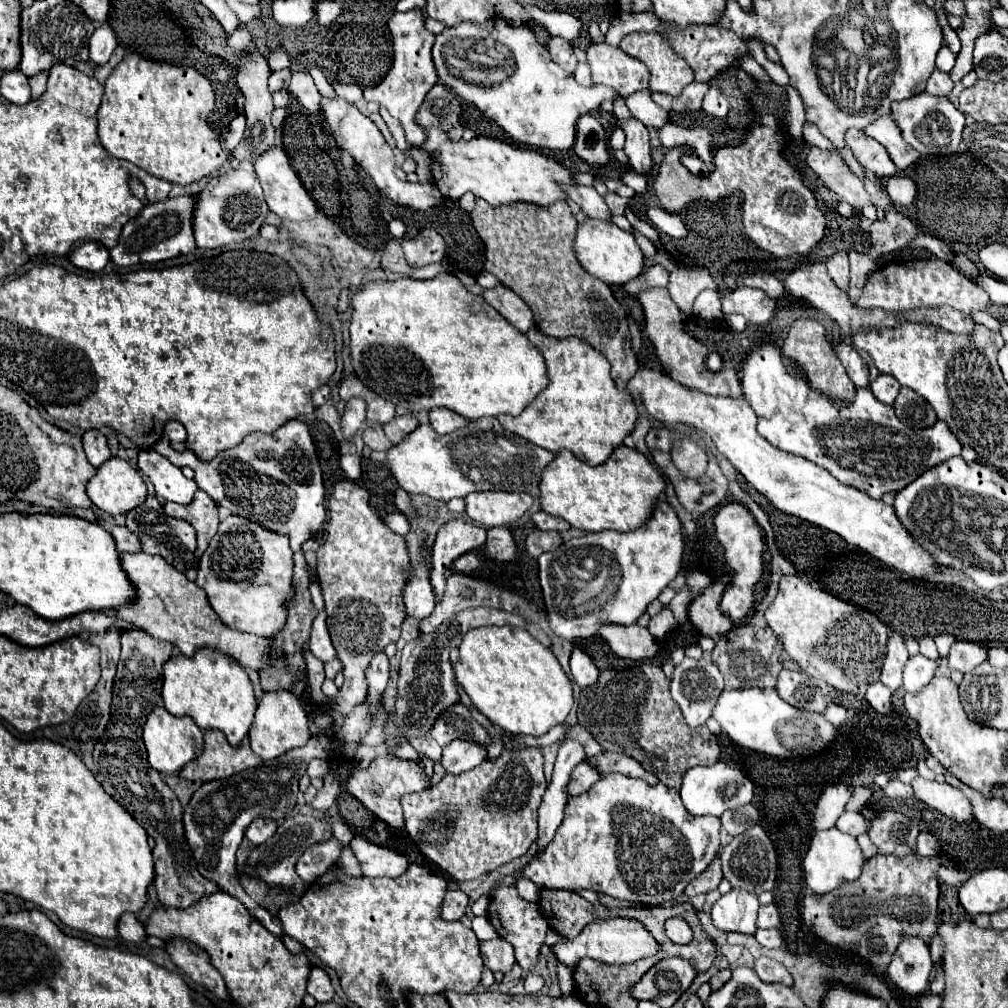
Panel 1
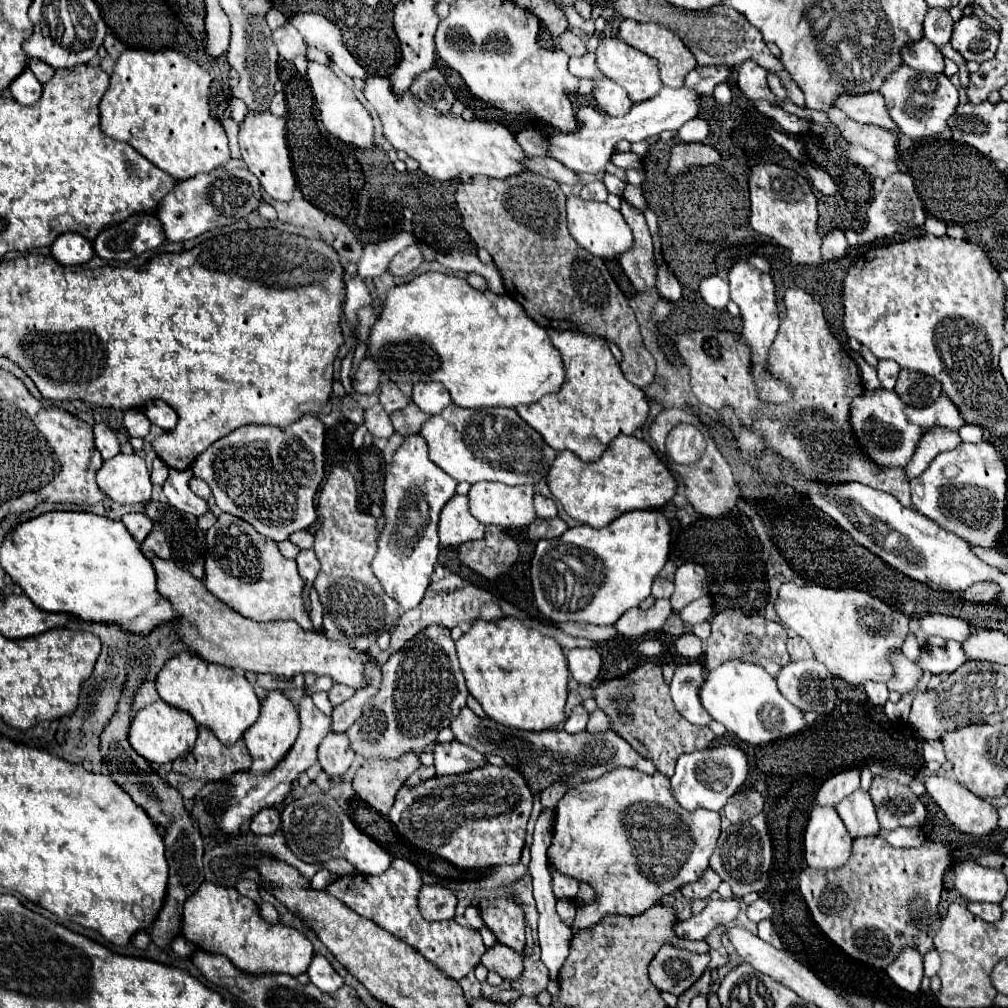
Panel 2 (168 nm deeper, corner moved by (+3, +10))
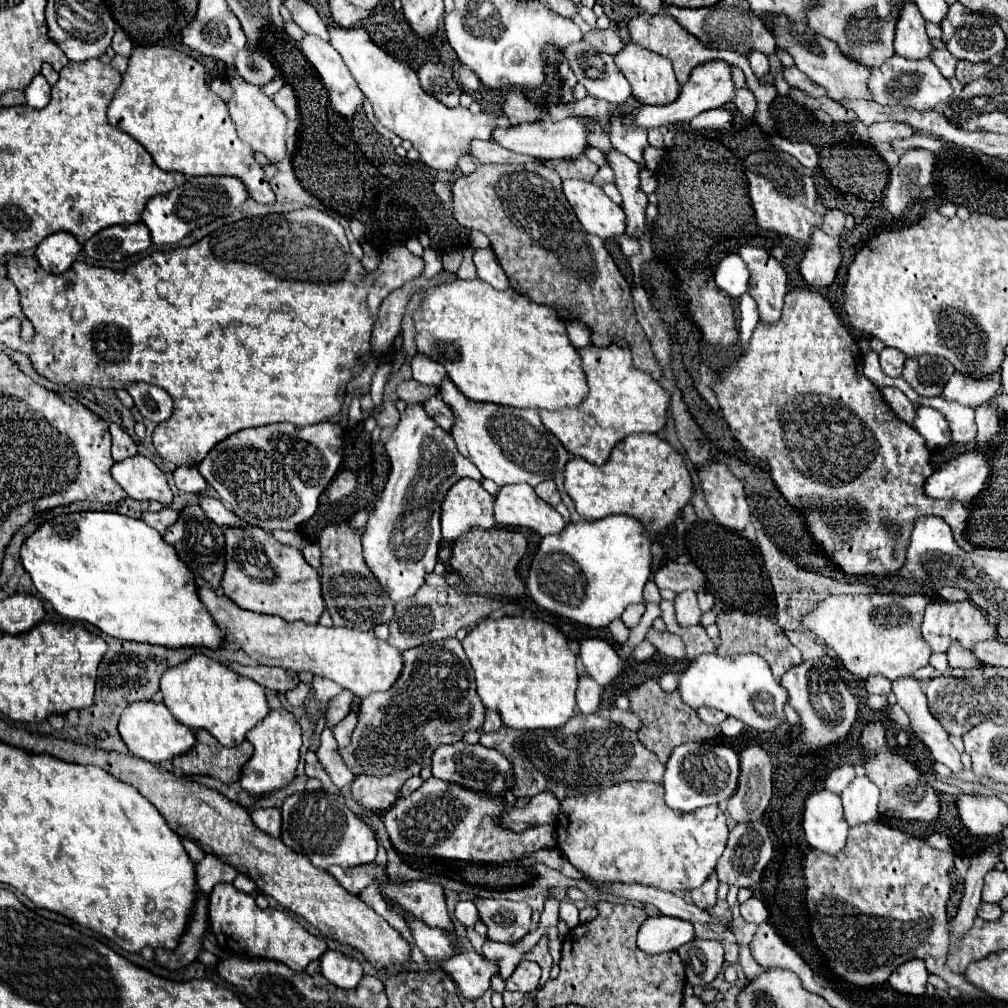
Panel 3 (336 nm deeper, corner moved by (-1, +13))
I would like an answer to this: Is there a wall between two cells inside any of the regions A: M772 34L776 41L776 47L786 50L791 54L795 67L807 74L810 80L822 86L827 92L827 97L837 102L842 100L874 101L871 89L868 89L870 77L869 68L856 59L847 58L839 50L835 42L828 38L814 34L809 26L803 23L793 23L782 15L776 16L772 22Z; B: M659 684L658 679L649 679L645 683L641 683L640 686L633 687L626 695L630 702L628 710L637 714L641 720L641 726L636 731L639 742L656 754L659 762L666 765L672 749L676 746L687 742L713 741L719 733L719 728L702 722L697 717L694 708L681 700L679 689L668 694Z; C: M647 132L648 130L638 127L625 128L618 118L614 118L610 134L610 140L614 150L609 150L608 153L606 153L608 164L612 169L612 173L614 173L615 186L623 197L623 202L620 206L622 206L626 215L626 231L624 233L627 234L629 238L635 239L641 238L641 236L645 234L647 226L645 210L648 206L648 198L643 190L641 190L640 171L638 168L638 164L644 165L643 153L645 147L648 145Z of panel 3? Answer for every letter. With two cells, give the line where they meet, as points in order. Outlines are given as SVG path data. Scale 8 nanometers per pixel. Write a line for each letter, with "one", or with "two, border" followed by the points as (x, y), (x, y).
A: one
B: one
C: two, border (614, 149), (616, 148), (638, 163)

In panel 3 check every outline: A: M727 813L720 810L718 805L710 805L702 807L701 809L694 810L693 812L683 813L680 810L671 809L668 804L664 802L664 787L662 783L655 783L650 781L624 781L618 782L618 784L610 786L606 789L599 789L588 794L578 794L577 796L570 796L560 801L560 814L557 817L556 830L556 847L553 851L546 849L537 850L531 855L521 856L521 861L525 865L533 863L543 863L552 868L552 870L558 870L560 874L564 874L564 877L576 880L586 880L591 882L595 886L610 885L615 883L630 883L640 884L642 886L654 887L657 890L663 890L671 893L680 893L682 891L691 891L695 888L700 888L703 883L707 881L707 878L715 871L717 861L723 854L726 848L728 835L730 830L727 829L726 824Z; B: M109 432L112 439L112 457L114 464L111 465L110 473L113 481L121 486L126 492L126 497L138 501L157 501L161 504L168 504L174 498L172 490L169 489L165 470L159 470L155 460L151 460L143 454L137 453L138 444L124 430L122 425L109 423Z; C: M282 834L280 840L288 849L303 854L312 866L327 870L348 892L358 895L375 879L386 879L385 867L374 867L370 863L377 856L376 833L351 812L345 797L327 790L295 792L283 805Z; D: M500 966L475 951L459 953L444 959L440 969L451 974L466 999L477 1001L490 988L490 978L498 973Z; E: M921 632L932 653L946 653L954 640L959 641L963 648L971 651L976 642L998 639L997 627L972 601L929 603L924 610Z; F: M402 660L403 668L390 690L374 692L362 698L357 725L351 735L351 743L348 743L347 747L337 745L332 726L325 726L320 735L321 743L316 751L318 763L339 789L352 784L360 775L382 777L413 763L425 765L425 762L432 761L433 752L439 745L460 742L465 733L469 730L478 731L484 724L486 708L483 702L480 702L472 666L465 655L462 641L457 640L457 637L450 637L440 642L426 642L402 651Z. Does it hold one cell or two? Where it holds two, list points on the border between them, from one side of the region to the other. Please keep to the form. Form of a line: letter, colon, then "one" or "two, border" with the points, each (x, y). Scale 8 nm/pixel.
A: two, border (557, 847), (570, 863), (585, 879)
B: two, border (138, 453), (126, 457), (114, 462)
C: two, border (370, 864), (350, 867), (341, 867), (333, 864), (326, 869)
D: one
E: one
F: two, border (340, 747), (338, 753), (343, 763), (356, 776)

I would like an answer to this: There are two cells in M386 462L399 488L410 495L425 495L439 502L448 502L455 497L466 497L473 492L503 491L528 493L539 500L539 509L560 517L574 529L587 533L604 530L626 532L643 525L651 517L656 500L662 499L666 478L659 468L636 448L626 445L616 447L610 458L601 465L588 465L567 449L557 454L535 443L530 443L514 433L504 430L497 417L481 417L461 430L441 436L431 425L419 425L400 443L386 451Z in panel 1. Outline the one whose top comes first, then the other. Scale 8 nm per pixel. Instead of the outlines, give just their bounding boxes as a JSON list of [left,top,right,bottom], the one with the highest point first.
[[386,417,555,502],[537,444,666,534]]

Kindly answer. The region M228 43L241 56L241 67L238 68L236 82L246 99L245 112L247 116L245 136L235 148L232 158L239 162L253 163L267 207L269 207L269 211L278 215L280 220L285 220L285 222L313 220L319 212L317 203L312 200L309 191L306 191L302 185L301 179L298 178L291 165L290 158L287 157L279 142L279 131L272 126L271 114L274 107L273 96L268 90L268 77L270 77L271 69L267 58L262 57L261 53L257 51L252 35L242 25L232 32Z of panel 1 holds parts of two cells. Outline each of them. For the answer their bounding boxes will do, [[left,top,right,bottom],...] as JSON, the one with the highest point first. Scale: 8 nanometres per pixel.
[[228,25,279,163],[253,142,319,222]]

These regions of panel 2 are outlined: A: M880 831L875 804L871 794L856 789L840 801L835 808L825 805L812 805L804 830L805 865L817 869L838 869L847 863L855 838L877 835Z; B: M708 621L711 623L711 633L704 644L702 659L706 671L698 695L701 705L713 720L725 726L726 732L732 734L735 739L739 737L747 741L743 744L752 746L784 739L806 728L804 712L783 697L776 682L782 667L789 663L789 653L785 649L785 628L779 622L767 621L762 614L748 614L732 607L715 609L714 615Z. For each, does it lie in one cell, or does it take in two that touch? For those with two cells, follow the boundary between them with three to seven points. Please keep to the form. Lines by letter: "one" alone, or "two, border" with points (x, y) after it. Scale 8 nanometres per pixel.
A: two, border (835, 808), (843, 824), (853, 840)
B: two, border (706, 670), (715, 668), (726, 660), (738, 659), (759, 664), (775, 678)

